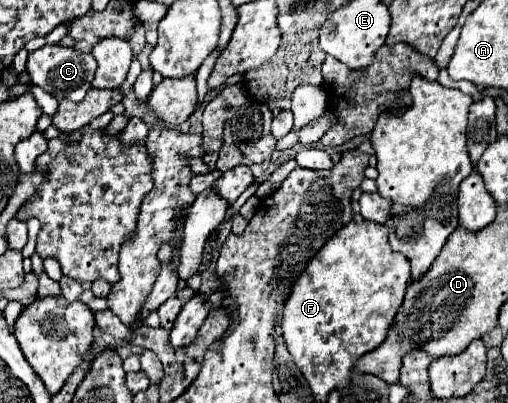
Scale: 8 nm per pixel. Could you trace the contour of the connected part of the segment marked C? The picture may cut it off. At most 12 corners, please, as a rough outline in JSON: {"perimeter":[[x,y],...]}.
{"perimeter":[[62,45],[30,53],[32,83],[58,101],[92,87],[92,53]]}

